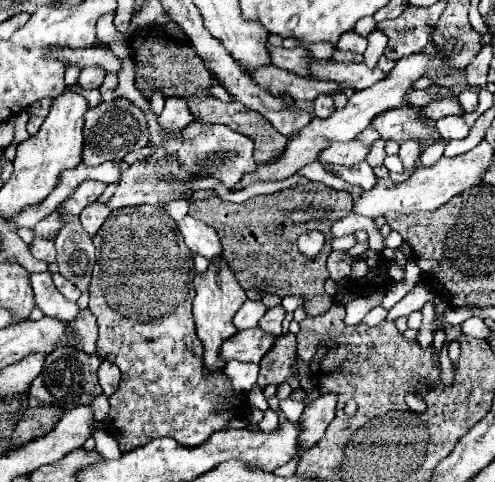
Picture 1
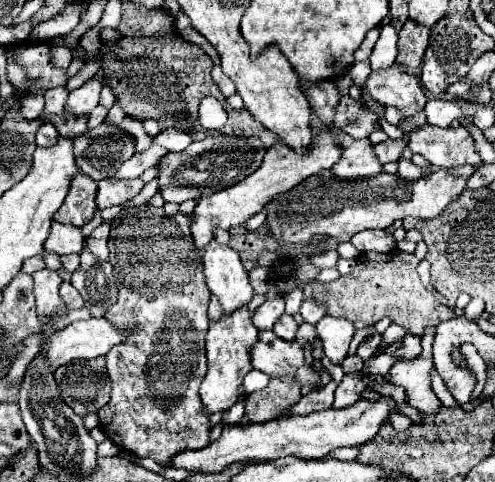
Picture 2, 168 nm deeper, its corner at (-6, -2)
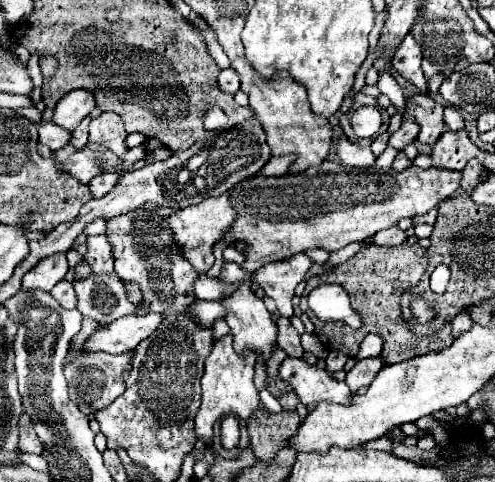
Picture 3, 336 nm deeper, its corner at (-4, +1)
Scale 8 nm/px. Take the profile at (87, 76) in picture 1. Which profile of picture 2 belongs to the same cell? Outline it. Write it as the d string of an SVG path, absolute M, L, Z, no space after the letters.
M92 77L88 79L82 87L70 91L68 101L66 101L66 111L74 113L74 115L88 115L100 99L100 87L102 87L102 79Z

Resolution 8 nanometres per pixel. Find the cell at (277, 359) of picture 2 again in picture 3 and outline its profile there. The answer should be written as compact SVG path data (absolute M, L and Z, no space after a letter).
M286 358L280 364L280 376L292 384L300 402L306 406L320 400L338 402L338 404L352 402L352 392L344 380L338 380L326 370L318 366L310 366L304 360Z

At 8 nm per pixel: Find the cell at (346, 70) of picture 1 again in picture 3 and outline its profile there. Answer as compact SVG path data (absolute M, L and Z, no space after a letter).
M416 94L414 96L414 110L406 108L408 112L412 112L412 116L416 116L418 124L420 124L420 134L418 140L422 144L432 146L444 132L446 132L446 124L444 124L444 106L434 102L430 96L426 94Z

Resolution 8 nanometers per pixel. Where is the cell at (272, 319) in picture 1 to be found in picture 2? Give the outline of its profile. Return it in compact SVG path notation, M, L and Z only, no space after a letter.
M282 315L282 317L274 323L274 333L276 333L280 339L286 339L286 341L294 341L296 329L298 329L298 323L296 323L294 317L290 317L290 315Z

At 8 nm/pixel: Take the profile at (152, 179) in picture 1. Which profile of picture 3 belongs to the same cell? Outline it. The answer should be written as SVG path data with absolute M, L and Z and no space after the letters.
M104 172L102 176L94 176L94 178L88 182L92 196L94 196L94 198L102 198L104 194L108 194L108 192L114 188L116 180L118 180L118 174L110 174L110 172Z

